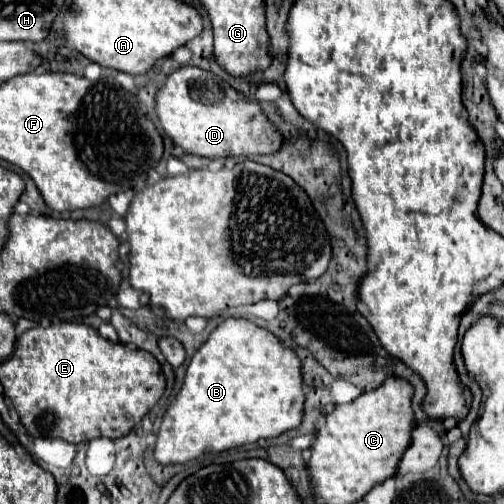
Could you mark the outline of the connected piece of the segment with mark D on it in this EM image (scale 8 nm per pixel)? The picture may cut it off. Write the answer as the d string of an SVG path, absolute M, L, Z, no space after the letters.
M180 67L166 77L156 93L156 115L172 143L190 155L266 155L276 153L282 143L280 133L268 123L256 101L248 101L214 73L198 67Z

